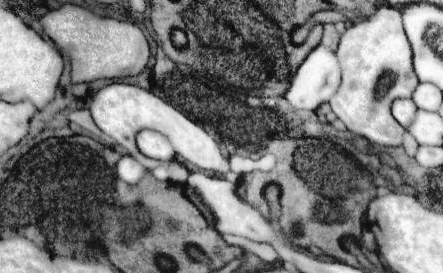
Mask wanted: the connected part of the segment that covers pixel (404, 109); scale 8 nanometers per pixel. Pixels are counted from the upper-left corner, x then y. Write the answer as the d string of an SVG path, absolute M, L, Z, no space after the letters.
M411 98L405 100L395 100L393 102L393 116L397 122L401 122L405 128L407 124L411 124L411 116L415 116L419 108L415 108L415 104L411 104Z

